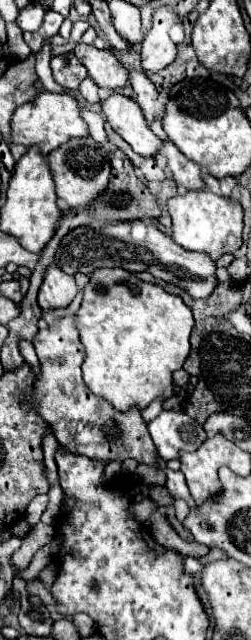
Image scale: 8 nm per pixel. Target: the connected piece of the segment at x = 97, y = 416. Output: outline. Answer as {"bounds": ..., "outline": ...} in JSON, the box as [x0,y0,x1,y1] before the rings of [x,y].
{"bounds":[30,317,160,467],"outline":[[[66,317],[60,319],[56,323],[52,323],[48,329],[38,331],[36,339],[34,339],[34,349],[36,355],[40,359],[42,365],[42,373],[38,383],[34,385],[34,395],[30,399],[30,407],[38,409],[38,413],[52,425],[54,435],[58,439],[58,443],[68,449],[74,455],[86,455],[90,459],[98,459],[98,461],[126,461],[126,459],[134,459],[138,463],[144,463],[148,467],[160,467],[158,463],[158,453],[156,447],[148,435],[146,429],[146,421],[142,419],[142,411],[138,407],[130,407],[128,411],[118,411],[114,409],[108,401],[104,401],[102,397],[96,397],[82,381],[82,371],[80,365],[84,361],[84,347],[80,343],[76,325],[74,325],[74,317]]]}

